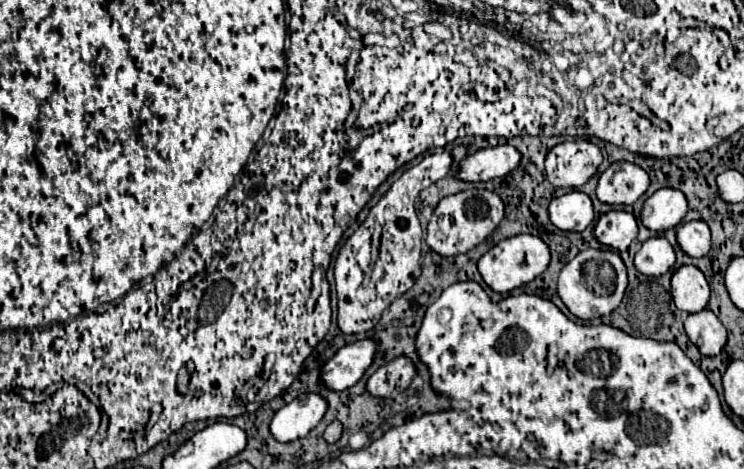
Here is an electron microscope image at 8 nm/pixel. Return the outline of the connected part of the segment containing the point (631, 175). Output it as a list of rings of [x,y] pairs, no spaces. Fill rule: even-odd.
[[[613,163],[597,183],[597,199],[609,205],[633,205],[649,187],[649,175],[635,163]]]

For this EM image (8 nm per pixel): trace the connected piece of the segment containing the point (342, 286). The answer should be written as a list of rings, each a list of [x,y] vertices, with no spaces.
[[[447,151],[425,155],[417,165],[403,171],[403,175],[389,187],[389,191],[379,199],[379,203],[369,211],[365,223],[345,241],[345,245],[339,249],[337,261],[335,261],[335,287],[337,287],[337,325],[343,333],[367,333],[371,331],[381,313],[393,303],[395,297],[403,295],[419,277],[421,273],[421,225],[415,213],[415,199],[421,193],[421,189],[429,187],[431,183],[443,179],[453,163],[453,155]]]

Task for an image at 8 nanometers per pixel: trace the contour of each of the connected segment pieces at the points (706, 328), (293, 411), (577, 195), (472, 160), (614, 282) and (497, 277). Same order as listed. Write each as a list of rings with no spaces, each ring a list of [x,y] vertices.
[[[709,309],[689,315],[685,319],[685,331],[687,331],[691,343],[707,357],[717,357],[727,343],[725,327]]]
[[[315,393],[299,395],[297,399],[293,399],[275,413],[269,427],[271,435],[281,443],[301,439],[321,421],[325,411],[327,401],[321,395]]]
[[[581,191],[555,197],[549,205],[549,217],[557,229],[581,233],[593,221],[591,199]]]
[[[497,145],[489,149],[481,149],[473,155],[467,155],[461,161],[459,179],[463,181],[489,181],[495,177],[507,175],[511,169],[519,165],[519,151],[511,145]]]
[[[585,249],[575,259],[571,259],[559,273],[559,297],[567,309],[583,319],[591,321],[603,315],[609,315],[623,299],[627,287],[627,269],[621,257],[613,251],[603,249]]]
[[[515,235],[503,239],[477,261],[483,281],[497,293],[509,293],[517,287],[523,287],[525,283],[539,277],[547,269],[547,265],[549,265],[549,247],[539,237],[533,235]]]

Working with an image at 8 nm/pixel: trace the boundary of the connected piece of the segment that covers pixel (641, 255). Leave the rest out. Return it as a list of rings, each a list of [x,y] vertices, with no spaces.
[[[665,237],[647,239],[635,253],[635,269],[649,277],[659,277],[675,265],[675,251]]]

